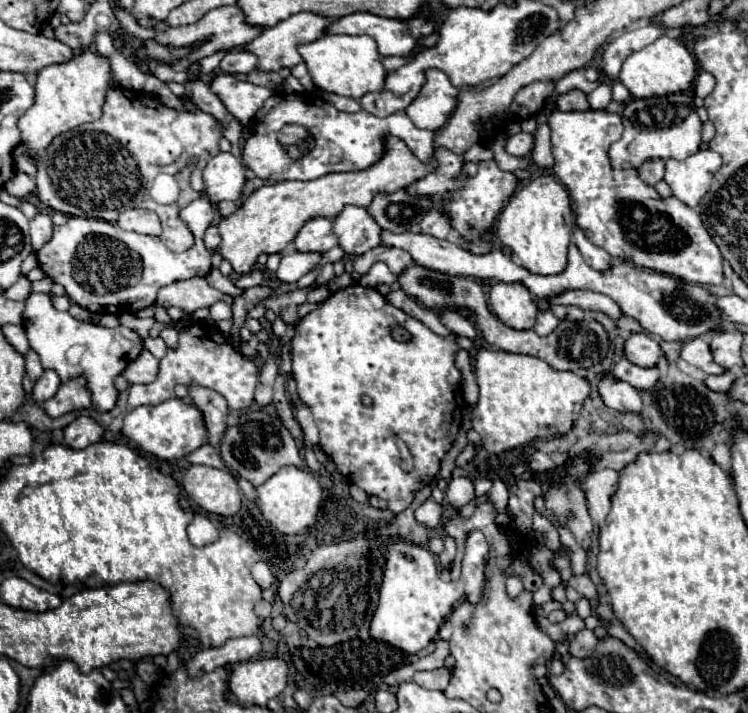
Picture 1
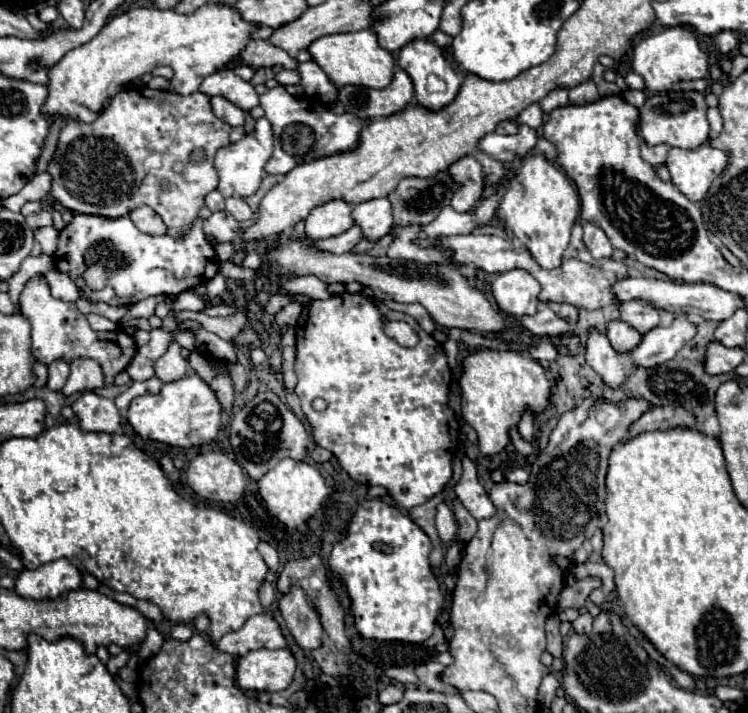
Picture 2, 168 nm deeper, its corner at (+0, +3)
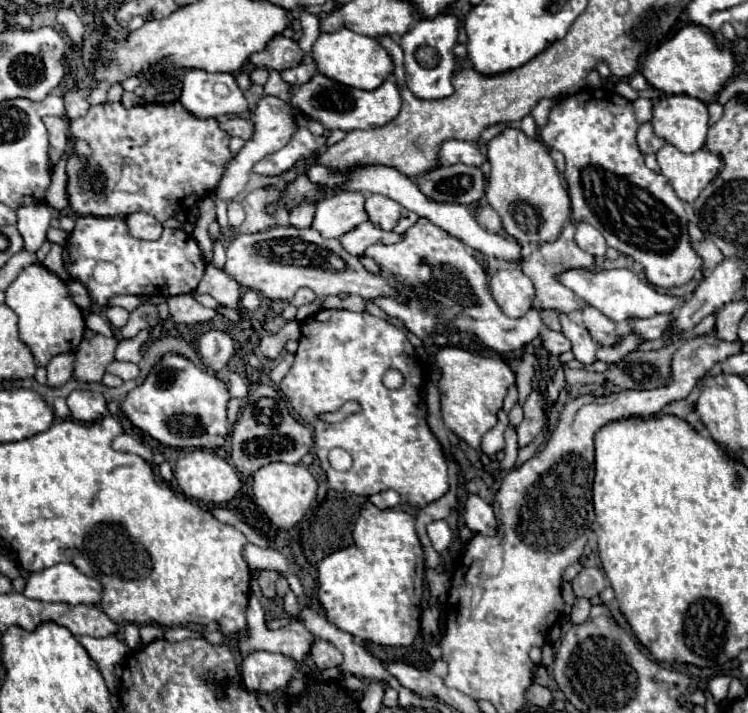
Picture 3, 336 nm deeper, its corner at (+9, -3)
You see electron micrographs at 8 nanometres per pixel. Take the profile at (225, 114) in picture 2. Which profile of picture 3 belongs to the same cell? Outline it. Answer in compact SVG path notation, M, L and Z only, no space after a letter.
M229 117L229 119L221 119L221 129L227 131L231 137L241 137L245 141L249 141L255 133L253 121L249 119L241 119L241 117Z

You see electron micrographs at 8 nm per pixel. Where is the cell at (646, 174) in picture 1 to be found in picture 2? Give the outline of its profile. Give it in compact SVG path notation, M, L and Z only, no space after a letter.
M642 143L640 147L640 155L646 163L650 163L652 167L660 167L666 163L668 157L668 147L666 145L656 145L656 147L648 147L646 143Z

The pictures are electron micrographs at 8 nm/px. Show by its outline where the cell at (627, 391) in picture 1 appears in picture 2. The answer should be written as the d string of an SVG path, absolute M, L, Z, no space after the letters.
M590 331L590 335L588 335L586 363L612 389L620 389L628 381L628 375L626 375L626 371L624 371L624 367L620 363L620 355L614 351L608 337L598 333L598 331Z

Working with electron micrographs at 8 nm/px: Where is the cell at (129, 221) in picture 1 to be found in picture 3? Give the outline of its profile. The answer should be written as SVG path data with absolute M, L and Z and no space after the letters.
M149 213L127 215L127 225L129 225L129 233L135 239L143 239L143 241L157 241L163 233L163 225Z

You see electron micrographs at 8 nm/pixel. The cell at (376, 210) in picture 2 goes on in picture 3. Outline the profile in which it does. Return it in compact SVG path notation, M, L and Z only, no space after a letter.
M367 195L365 211L369 215L369 221L377 223L385 231L393 231L403 215L403 207L385 195Z

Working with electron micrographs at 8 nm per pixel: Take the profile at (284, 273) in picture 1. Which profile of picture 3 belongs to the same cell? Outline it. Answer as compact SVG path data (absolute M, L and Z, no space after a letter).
M371 221L361 223L359 227L355 227L353 231L349 231L347 235L341 237L341 245L345 247L345 251L349 251L351 255L363 255L363 251L373 245L373 243L399 243L403 239L401 233L395 231L383 231L377 225L373 225Z

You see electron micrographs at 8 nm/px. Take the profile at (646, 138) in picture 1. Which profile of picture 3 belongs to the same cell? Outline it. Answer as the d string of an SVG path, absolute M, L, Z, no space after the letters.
M661 95L651 119L657 135L685 153L705 147L709 129L707 105L689 95Z

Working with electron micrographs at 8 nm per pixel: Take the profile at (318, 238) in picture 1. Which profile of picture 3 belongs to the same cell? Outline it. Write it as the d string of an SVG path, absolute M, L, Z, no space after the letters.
M341 191L337 195L329 195L317 203L311 227L321 231L321 235L325 237L341 237L369 219L363 203L365 195L359 191Z

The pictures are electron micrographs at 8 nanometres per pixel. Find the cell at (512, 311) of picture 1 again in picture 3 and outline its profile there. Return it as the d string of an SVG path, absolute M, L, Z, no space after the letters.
M503 269L491 277L491 295L509 317L523 317L531 309L535 287L521 269Z

